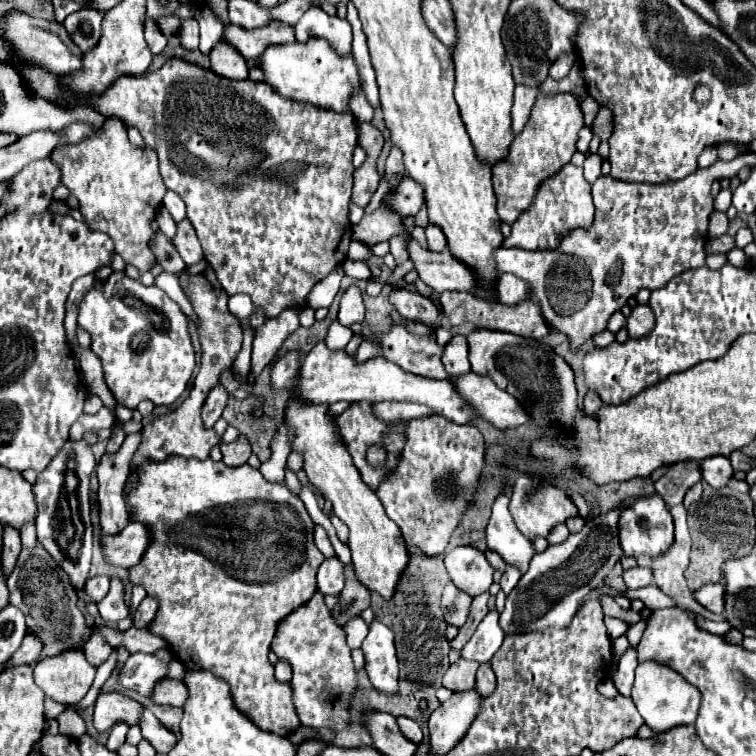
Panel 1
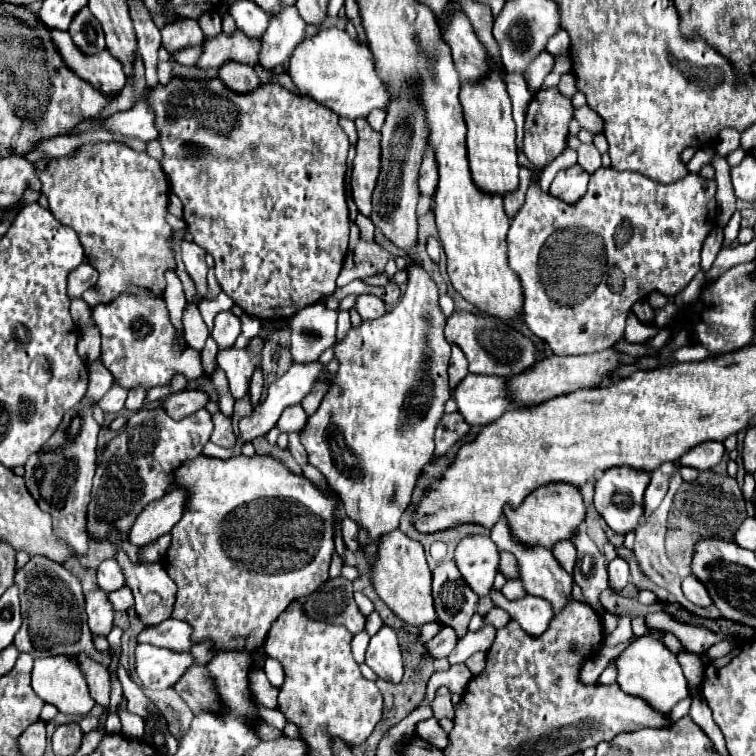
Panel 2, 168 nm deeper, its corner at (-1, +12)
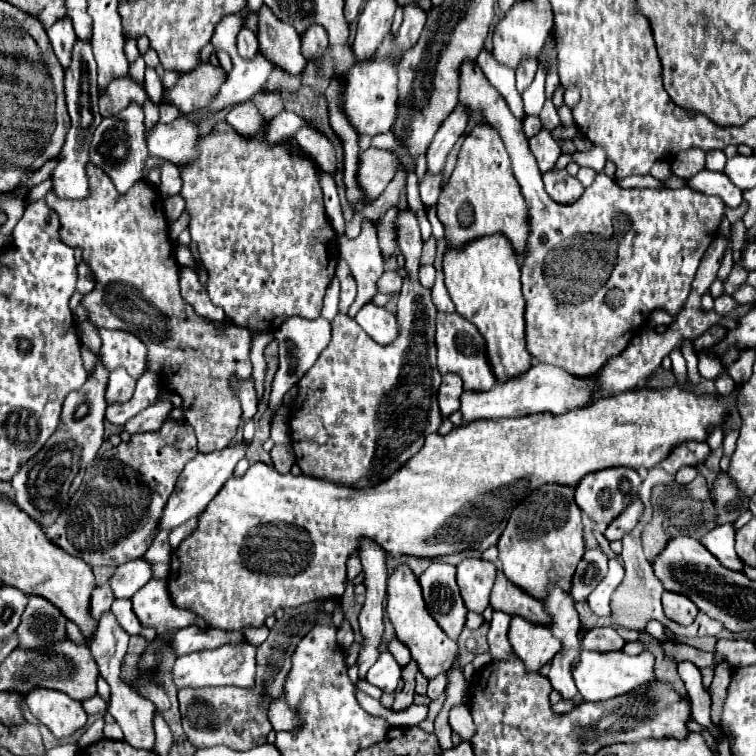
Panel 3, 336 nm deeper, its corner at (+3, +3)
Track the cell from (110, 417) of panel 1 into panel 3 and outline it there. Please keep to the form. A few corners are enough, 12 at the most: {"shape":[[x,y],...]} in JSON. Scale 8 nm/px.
{"shape":[[114,369],[106,389],[108,403],[124,403],[134,395],[136,381],[126,369]]}

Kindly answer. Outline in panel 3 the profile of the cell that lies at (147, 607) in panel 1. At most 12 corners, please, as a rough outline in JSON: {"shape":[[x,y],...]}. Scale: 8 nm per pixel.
{"shape":[[164,579],[132,597],[144,627],[178,631],[204,627],[202,617],[172,605]]}

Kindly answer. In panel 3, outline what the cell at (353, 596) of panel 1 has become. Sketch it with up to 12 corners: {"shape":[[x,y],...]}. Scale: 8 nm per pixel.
{"shape":[[322,601],[284,615],[258,647],[252,689],[180,689],[194,747],[266,743],[290,657]]}

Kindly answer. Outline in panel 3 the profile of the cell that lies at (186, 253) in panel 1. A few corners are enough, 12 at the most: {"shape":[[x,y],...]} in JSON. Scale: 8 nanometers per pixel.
{"shape":[[180,269],[182,297],[200,317],[218,323],[226,317],[198,285],[192,269]]}

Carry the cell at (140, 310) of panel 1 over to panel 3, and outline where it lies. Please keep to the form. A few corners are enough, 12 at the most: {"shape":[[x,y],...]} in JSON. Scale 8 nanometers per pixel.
{"shape":[[100,329],[104,365],[140,379],[146,347],[126,331]]}

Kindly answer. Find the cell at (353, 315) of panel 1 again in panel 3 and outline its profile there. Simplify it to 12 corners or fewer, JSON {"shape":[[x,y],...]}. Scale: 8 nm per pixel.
{"shape":[[374,303],[354,319],[378,345],[398,337],[396,317]]}

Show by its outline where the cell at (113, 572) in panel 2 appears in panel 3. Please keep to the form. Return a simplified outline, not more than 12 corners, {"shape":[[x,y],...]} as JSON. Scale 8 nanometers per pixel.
{"shape":[[144,557],[120,565],[110,579],[116,597],[132,599],[152,579]]}

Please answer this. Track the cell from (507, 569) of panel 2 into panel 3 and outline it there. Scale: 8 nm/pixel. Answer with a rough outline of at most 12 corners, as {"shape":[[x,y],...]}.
{"shape":[[498,571],[490,607],[550,627],[540,601]]}

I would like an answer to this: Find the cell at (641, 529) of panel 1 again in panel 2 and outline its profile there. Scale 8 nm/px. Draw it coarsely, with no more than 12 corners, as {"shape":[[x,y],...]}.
{"shape":[[626,466],[596,480],[594,506],[614,532],[644,520],[650,474]]}

